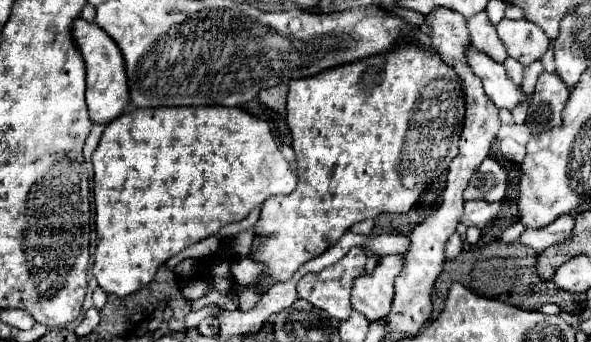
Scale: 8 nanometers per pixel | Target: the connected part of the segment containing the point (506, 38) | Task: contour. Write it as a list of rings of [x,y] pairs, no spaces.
[[[502,19],[496,29],[508,55],[520,61],[522,65],[530,65],[532,61],[540,59],[550,45],[546,33],[526,19]]]

